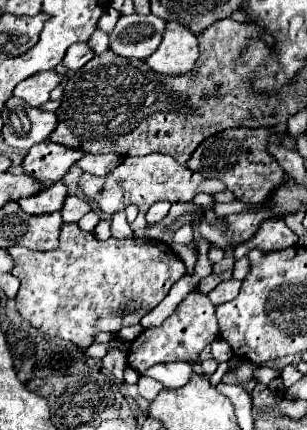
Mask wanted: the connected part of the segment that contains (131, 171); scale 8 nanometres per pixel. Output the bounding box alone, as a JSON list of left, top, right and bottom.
[78,153,226,215]

